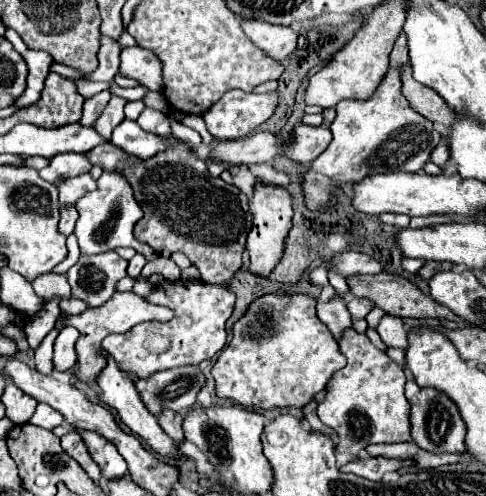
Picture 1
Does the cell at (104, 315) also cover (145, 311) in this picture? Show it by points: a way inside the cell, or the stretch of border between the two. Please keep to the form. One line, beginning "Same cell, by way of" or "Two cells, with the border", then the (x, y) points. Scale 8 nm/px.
Same cell, by way of (125, 311)

